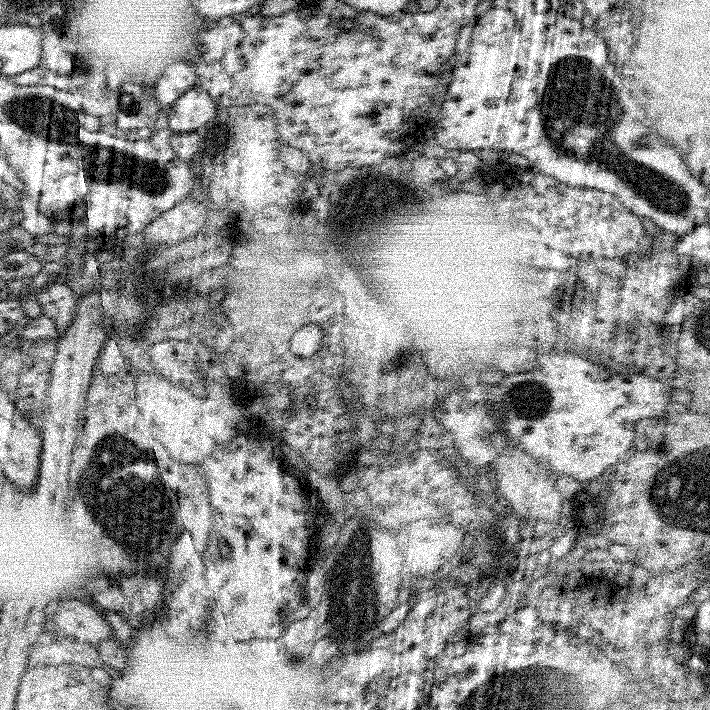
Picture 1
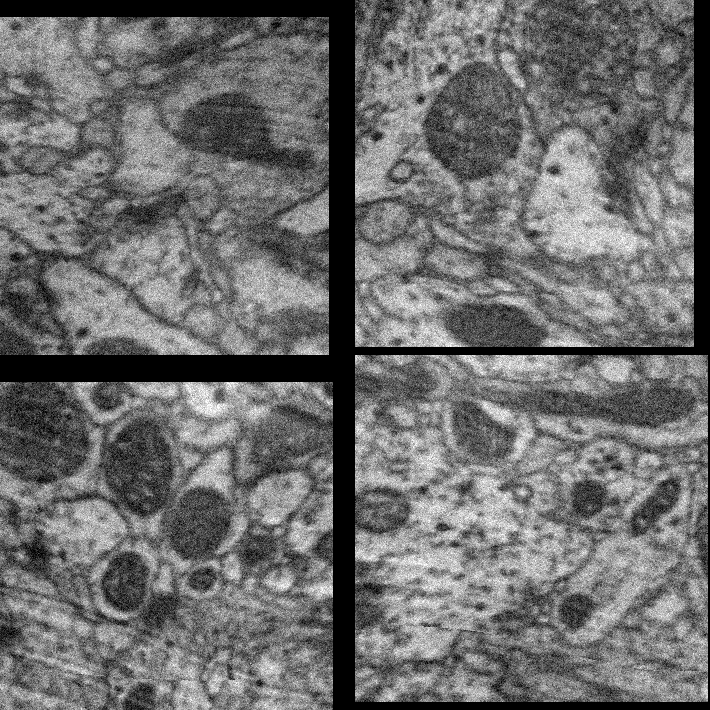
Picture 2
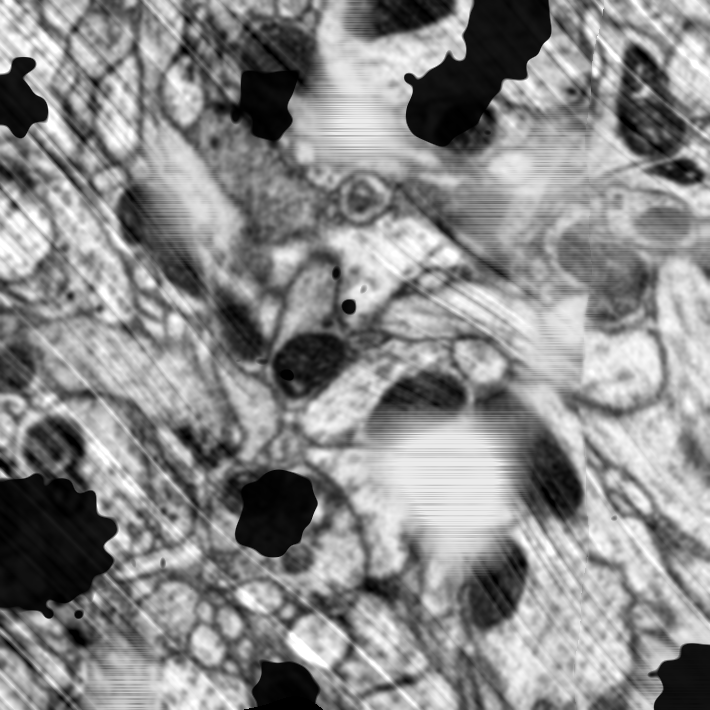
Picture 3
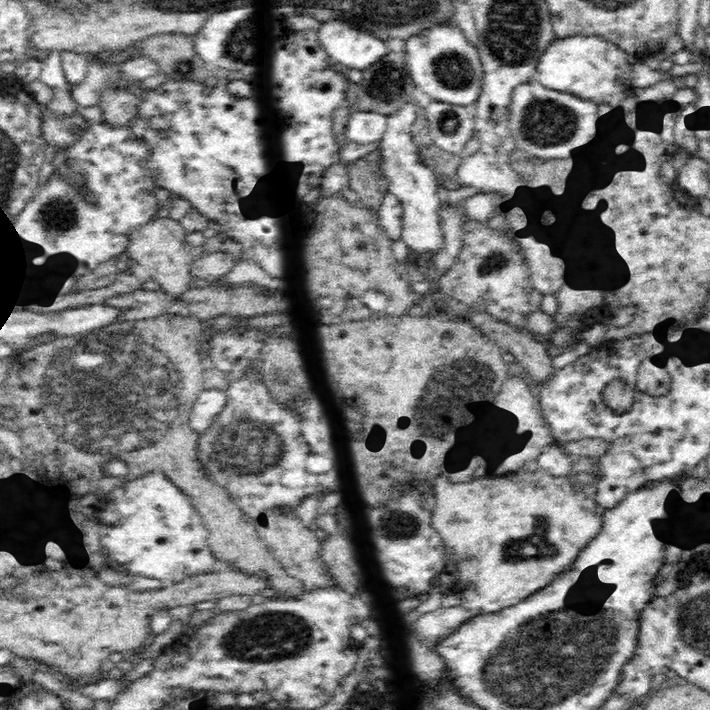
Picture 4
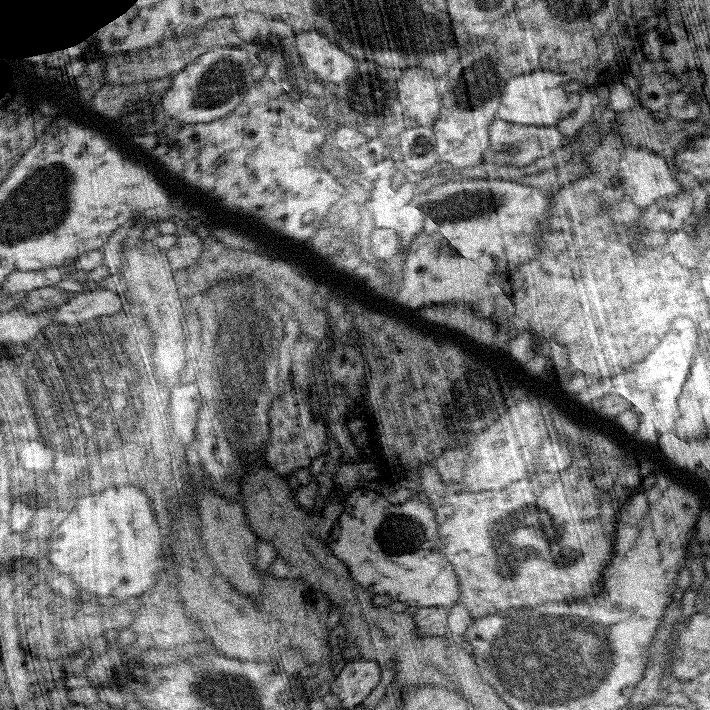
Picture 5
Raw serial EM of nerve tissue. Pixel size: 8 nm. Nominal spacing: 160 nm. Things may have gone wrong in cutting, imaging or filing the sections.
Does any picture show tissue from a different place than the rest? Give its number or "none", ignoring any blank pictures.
3

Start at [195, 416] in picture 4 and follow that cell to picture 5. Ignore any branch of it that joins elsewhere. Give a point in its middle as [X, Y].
[185, 404]

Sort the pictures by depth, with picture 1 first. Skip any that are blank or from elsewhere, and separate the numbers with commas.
1, 5, 4, 2

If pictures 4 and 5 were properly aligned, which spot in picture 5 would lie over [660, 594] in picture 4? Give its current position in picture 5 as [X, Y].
[660, 616]

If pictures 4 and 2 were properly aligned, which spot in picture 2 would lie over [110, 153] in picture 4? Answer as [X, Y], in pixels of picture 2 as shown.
[615, 533]

